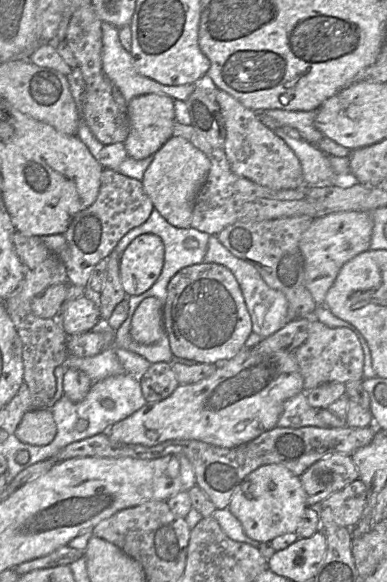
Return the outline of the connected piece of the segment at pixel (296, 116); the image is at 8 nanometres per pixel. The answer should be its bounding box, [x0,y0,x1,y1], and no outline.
[262,109,324,145]

